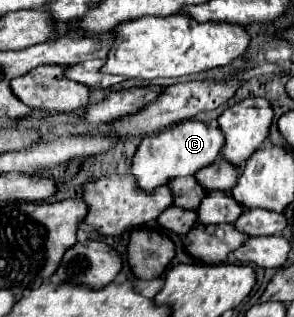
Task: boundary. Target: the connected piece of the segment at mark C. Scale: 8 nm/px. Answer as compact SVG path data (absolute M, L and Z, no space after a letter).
M185 120L177 128L167 128L163 132L145 136L133 156L131 174L137 178L139 188L155 190L157 186L171 182L171 178L197 174L199 168L205 168L211 162L215 162L221 148L223 148L223 132L219 128L211 128L205 122L197 120Z

